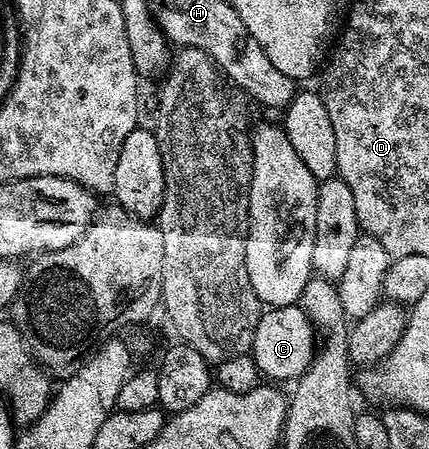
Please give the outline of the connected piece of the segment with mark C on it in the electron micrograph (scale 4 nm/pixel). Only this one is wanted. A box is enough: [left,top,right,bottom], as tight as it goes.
[249,304,316,381]

